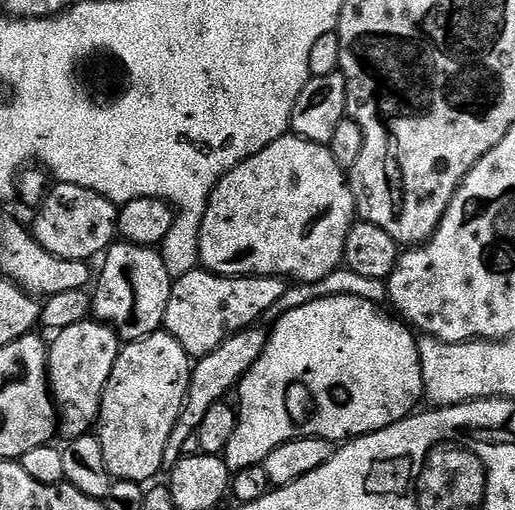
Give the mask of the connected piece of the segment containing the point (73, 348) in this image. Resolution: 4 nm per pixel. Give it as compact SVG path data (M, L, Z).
M94 318L54 333L47 349L47 383L59 410L59 432L64 441L88 435L98 425L103 391L109 374L113 374L120 347L115 330Z

